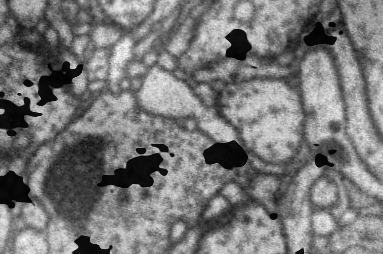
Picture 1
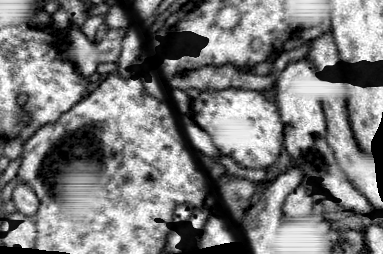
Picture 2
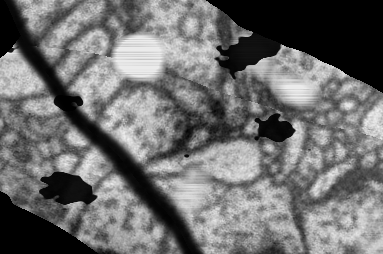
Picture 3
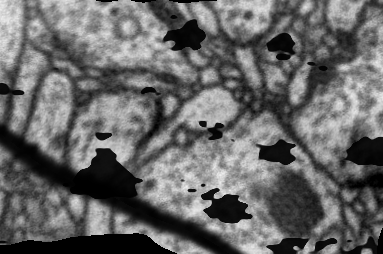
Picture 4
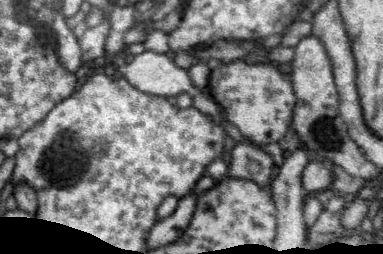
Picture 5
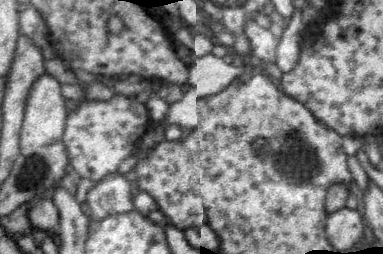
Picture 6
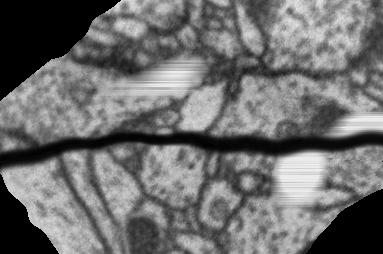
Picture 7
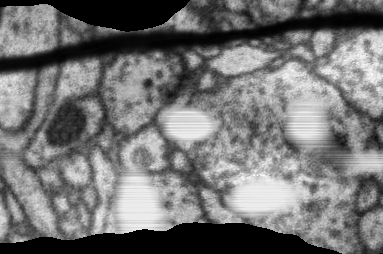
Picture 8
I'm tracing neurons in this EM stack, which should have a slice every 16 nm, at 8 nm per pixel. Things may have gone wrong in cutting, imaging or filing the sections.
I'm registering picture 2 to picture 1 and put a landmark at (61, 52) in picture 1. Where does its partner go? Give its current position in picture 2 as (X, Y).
(71, 33)

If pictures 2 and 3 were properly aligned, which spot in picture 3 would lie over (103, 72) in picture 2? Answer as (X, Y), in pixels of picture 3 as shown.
(299, 187)

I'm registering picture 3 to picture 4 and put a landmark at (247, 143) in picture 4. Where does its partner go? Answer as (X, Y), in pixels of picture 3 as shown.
(254, 206)

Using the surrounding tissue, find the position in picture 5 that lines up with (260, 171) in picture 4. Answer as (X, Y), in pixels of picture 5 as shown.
(99, 126)

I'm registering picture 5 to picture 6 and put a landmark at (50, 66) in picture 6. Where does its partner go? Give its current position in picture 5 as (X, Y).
(305, 29)

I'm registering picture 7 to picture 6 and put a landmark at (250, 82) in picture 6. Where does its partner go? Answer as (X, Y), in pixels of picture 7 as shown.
(240, 86)

